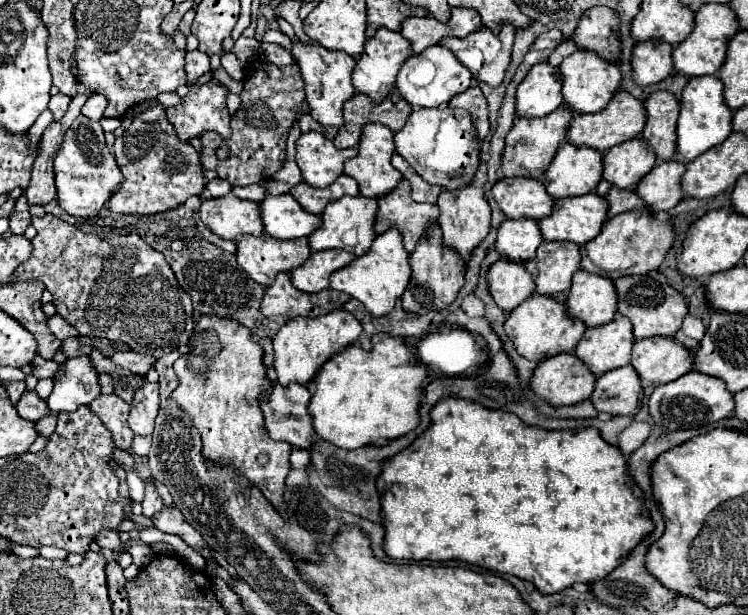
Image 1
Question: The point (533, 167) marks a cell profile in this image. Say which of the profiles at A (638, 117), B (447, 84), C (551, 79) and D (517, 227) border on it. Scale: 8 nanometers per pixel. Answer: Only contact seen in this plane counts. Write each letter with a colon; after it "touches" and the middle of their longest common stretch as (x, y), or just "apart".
A: touches (567, 127)
B: apart
C: touches (539, 117)
D: apart

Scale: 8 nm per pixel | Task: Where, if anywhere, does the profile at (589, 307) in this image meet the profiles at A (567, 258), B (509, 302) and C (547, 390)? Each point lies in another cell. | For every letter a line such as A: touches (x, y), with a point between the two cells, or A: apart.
A: touches (572, 278)
B: apart
C: apart

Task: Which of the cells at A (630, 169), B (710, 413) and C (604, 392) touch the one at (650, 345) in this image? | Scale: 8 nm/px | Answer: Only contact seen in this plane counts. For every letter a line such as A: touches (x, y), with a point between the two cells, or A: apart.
A: apart
B: touches (676, 378)
C: touches (637, 373)

